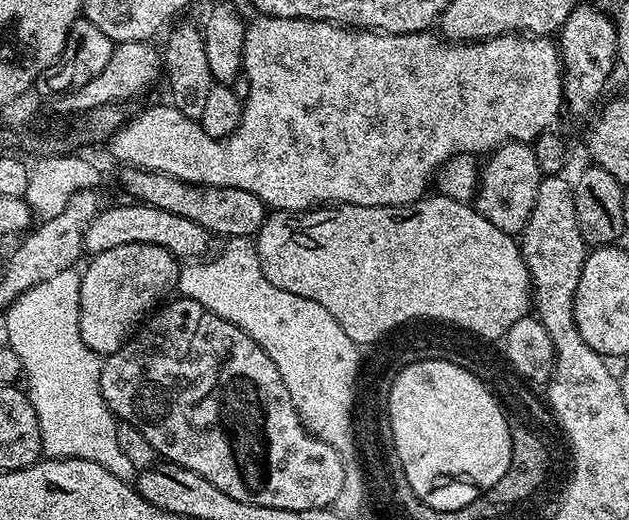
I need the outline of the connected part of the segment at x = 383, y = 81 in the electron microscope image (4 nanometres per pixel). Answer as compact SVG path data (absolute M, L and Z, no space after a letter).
M264 16L254 17L254 22L250 26L244 27L244 58L242 60L243 76L249 82L249 95L243 99L241 123L239 128L233 134L229 135L224 141L207 136L207 132L201 130L200 125L189 126L189 130L193 130L193 134L173 134L173 138L181 138L181 170L177 170L177 178L181 181L193 183L197 186L220 186L223 188L237 188L246 192L254 193L255 196L265 203L270 211L274 210L308 210L314 204L355 204L356 206L409 206L412 202L418 202L426 197L428 188L434 181L436 172L444 162L451 156L459 156L460 154L475 154L478 156L488 155L497 149L498 146L507 144L508 142L523 142L532 144L536 142L541 134L548 134L554 129L553 126L561 118L561 110L563 114L563 103L565 93L563 92L563 67L561 64L561 52L558 43L549 36L526 36L520 32L511 34L501 34L497 38L489 38L486 42L471 42L462 44L459 42L450 42L446 40L440 33L426 32L423 34L379 34L376 30L359 30L356 28L346 28L343 26L335 26L332 22L312 22L311 20L303 20L302 18L266 18Z

